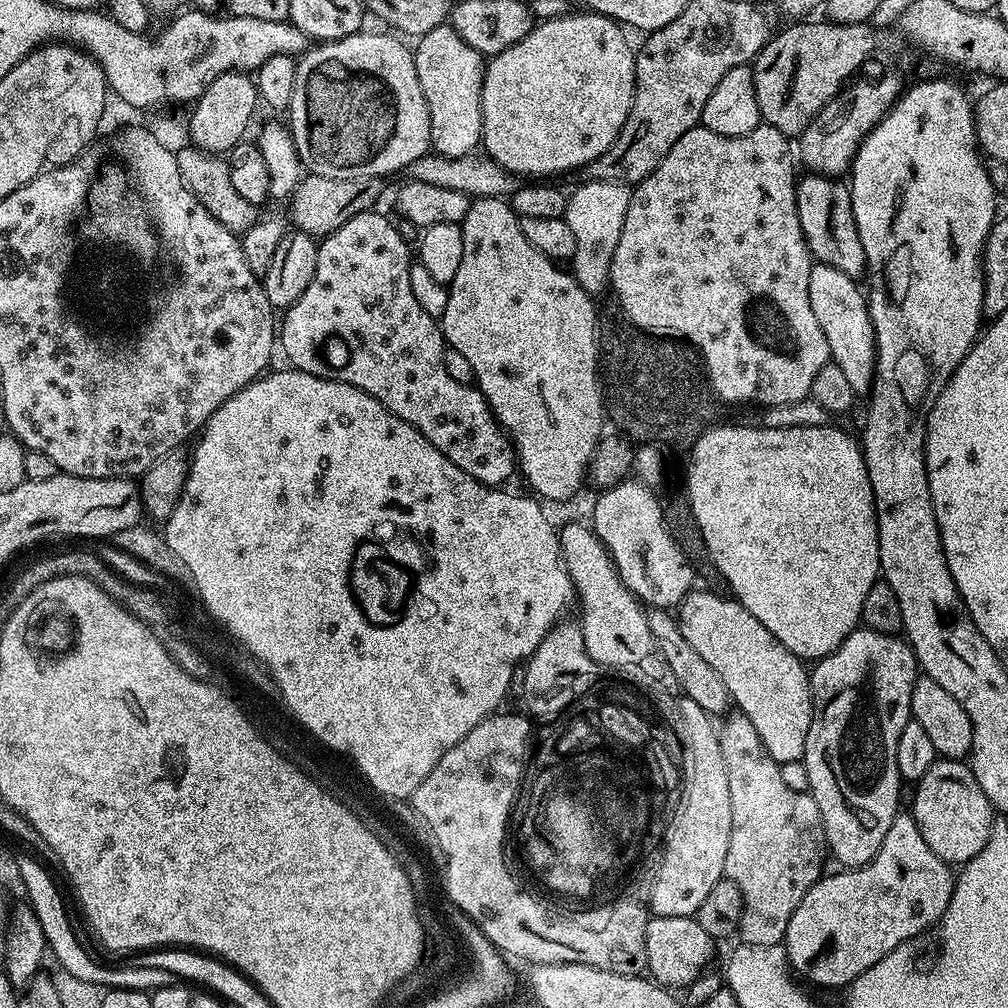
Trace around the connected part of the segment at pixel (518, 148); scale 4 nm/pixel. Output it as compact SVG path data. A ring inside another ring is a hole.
M572 10L566 16L558 16L549 20L541 20L522 38L522 42L514 42L506 50L502 50L496 56L487 61L482 82L482 137L483 151L491 157L498 166L502 166L507 172L517 178L556 178L559 172L572 172L587 168L590 162L597 160L618 138L626 118L630 114L632 95L636 89L636 57L634 48L628 45L624 37L625 29L617 21L608 16L602 16L591 10Z

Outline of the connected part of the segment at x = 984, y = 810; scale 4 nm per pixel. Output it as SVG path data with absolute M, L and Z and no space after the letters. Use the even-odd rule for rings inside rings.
M937 758L930 770L926 770L926 774L922 774L922 778L915 781L914 788L916 793L912 796L910 814L916 819L922 838L926 838L926 846L930 846L930 850L934 850L938 858L942 858L949 866L963 866L970 858L974 858L974 854L978 854L978 850L982 850L982 846L986 846L992 833L994 809L986 794L982 794L978 778L974 778L971 767L964 760Z

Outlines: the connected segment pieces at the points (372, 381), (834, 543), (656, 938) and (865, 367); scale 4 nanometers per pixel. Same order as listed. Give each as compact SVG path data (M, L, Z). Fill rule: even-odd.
M369 210L358 214L354 218L350 218L350 222L342 222L342 226L338 226L336 232L330 233L323 237L318 244L318 266L314 270L314 278L310 278L310 286L306 286L306 292L302 294L302 298L298 298L298 302L294 302L283 313L282 323L278 328L278 344L288 355L288 360L293 369L297 372L305 372L306 374L314 374L321 376L327 380L340 380L344 384L349 384L355 388L361 388L366 394L370 394L378 402L382 402L382 406L386 406L398 418L402 418L410 426L414 426L426 437L435 448L442 450L442 454L446 454L446 458L450 458L450 462L454 462L454 466L458 466L458 470L466 470L466 474L470 474L470 478L477 480L479 484L485 486L504 486L508 479L518 472L516 462L516 452L512 448L512 442L508 439L508 433L501 428L500 423L496 421L496 415L489 410L484 396L480 393L480 389L471 383L463 384L460 380L455 380L448 373L448 364L444 361L444 352L446 353L446 341L441 325L420 305L420 300L416 297L416 292L412 289L412 264L414 268L414 260L408 257L410 244L403 240L402 234L399 233L397 225L391 220L388 221L382 213L377 210Z
M827 423L822 425L798 425L797 428L778 428L768 429L761 426L747 428L744 424L724 424L721 428L717 426L709 426L705 432L698 438L698 442L692 445L688 456L688 493L686 499L692 505L692 513L698 522L698 526L702 530L702 538L706 542L706 546L712 555L712 561L718 566L718 570L722 570L722 574L726 578L731 595L740 601L740 605L746 610L750 610L750 614L754 614L754 618L758 618L758 622L762 622L762 626L766 626L766 630L770 630L770 634L774 634L774 638L778 638L778 642L782 642L782 646L786 646L795 656L799 656L805 662L815 662L821 660L823 656L829 656L830 653L842 643L850 635L851 632L861 623L860 615L862 614L862 602L866 602L866 594L870 590L870 586L874 586L874 582L881 575L880 570L880 547L878 546L878 526L876 525L876 507L874 506L874 498L872 497L872 487L870 486L870 478L866 470L866 462L864 454L859 443L856 444L843 432L840 428L830 428Z
M653 915L646 926L647 971L651 979L669 989L687 989L705 971L708 959L712 956L714 941L702 926L691 916L658 916Z
M819 262L813 263L810 270L810 306L814 310L814 318L818 318L818 326L822 326L822 334L826 334L826 342L830 346L831 363L838 365L846 374L847 381L853 386L856 394L867 393L872 387L872 379L876 377L876 339L874 326L868 313L868 298L863 287L860 288L853 277L842 274L834 266Z

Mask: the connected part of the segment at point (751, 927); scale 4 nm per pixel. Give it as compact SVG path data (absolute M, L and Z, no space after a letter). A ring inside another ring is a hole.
M736 710L724 722L719 733L722 762L726 762L726 778L730 782L732 819L724 874L742 894L744 909L738 936L743 943L754 946L783 945L790 914L798 910L806 890L825 871L822 814L818 814L818 802L814 802L811 792L795 792L786 786L780 765L762 746L762 738L758 738L750 718Z

